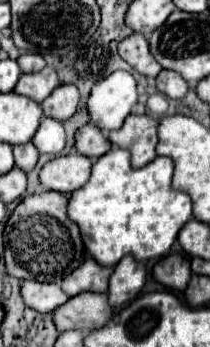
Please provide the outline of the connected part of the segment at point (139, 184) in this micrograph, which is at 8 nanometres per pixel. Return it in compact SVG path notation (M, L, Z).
M111 149L93 163L89 181L69 197L67 217L79 225L83 245L99 265L115 267L125 255L145 261L169 251L179 229L193 217L191 197L171 189L171 177L169 157L155 157L145 167L131 169L125 149Z

